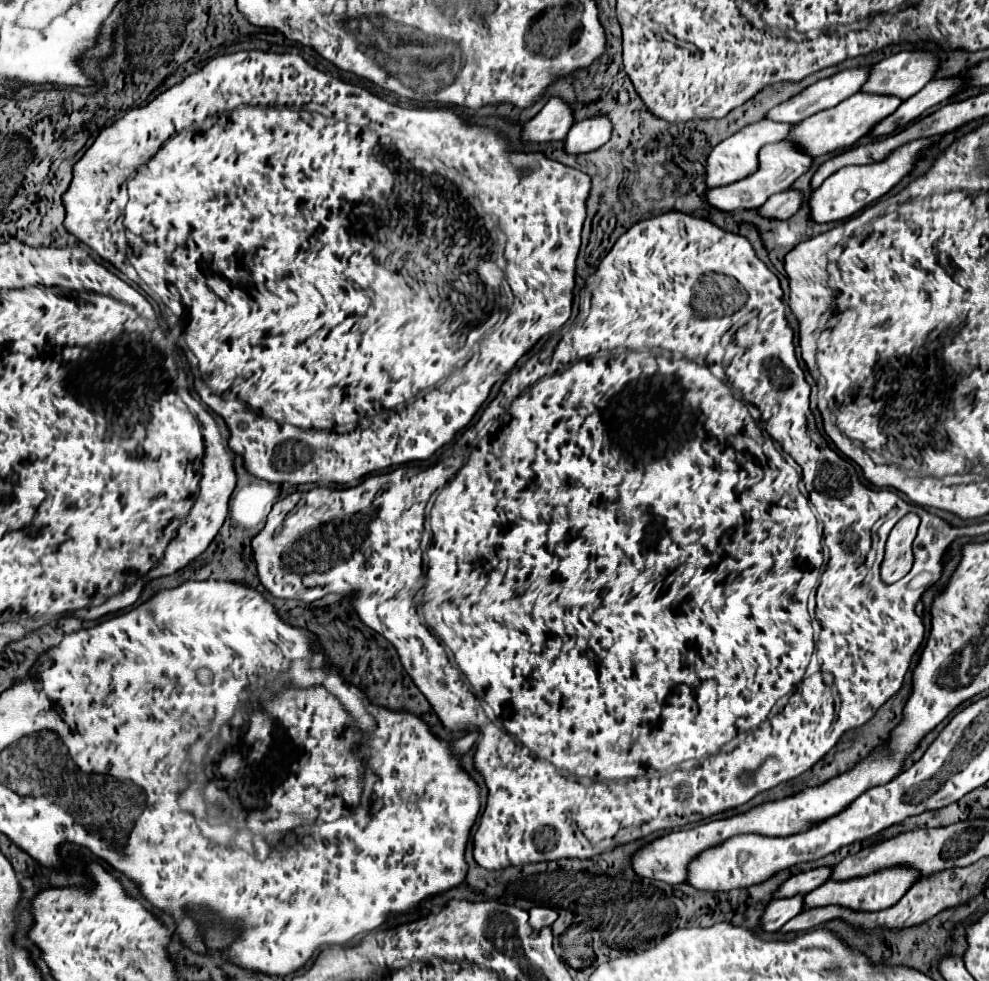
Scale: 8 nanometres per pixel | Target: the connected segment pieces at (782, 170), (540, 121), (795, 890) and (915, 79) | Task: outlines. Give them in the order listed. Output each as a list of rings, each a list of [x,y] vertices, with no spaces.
[[[782,140],[778,144],[766,144],[760,150],[758,160],[760,160],[760,168],[750,178],[744,178],[742,182],[736,182],[730,186],[710,188],[708,190],[708,202],[722,212],[732,212],[738,208],[758,208],[772,194],[788,190],[812,166],[812,156],[808,156],[802,148],[798,148],[794,142],[788,142],[788,140]]]
[[[552,96],[546,106],[532,118],[524,130],[522,138],[524,140],[534,140],[534,142],[550,142],[550,140],[564,140],[568,130],[574,124],[574,110],[572,106],[558,98]]]
[[[820,866],[820,868],[808,870],[808,872],[800,872],[796,876],[790,876],[780,886],[780,890],[774,894],[774,898],[788,898],[788,896],[794,896],[794,894],[808,894],[810,890],[814,890],[820,884],[824,884],[826,880],[830,880],[830,874],[832,874],[832,868]]]
[[[904,50],[884,58],[872,68],[872,74],[862,86],[870,94],[894,94],[902,100],[920,92],[938,72],[940,56],[930,50]]]

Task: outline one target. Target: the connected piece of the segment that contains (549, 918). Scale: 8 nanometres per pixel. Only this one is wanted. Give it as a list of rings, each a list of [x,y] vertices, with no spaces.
[[[534,906],[534,908],[530,908],[530,926],[534,928],[536,934],[544,926],[552,926],[556,918],[558,918],[558,914],[556,914],[554,908],[548,908],[548,906]]]

